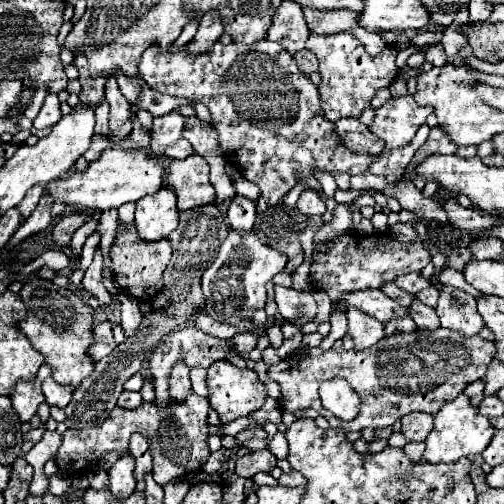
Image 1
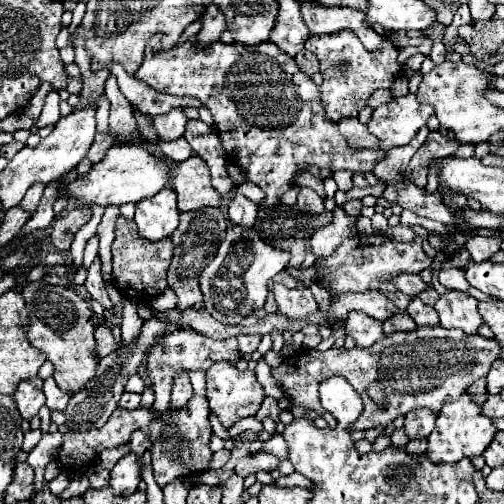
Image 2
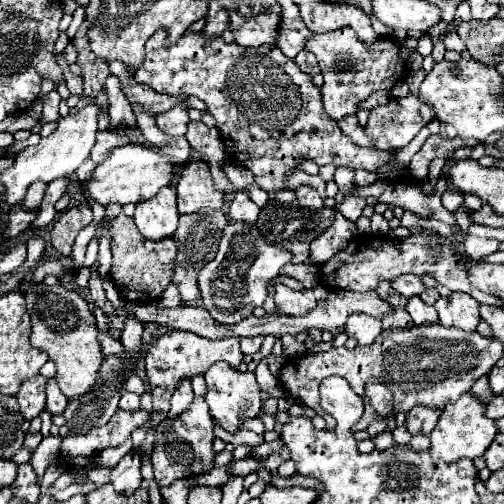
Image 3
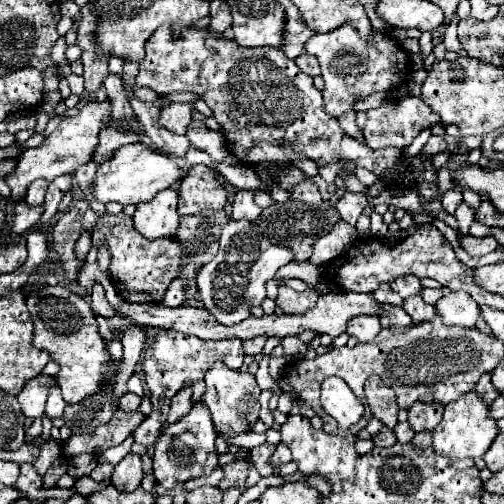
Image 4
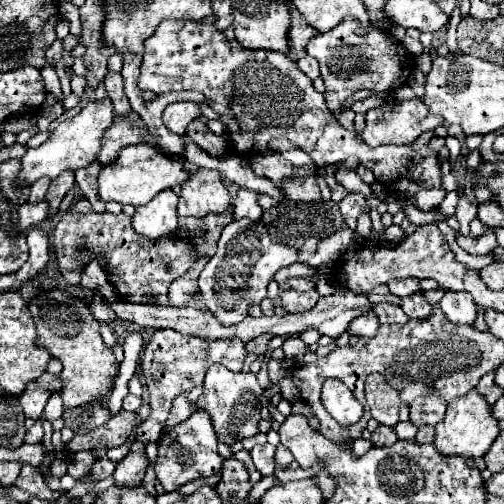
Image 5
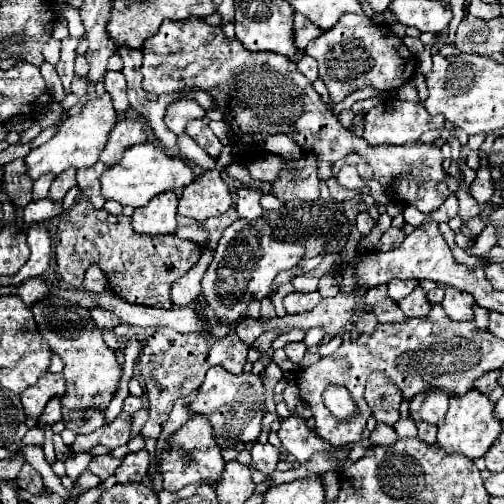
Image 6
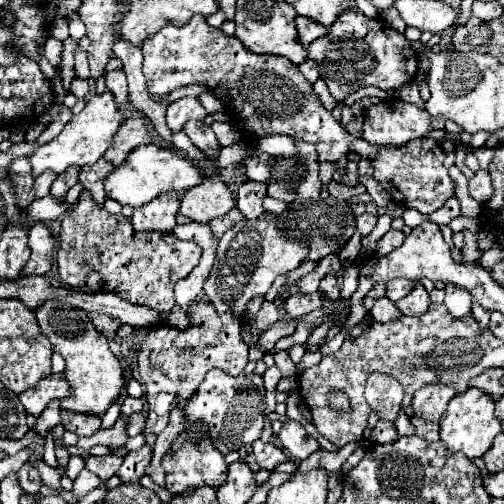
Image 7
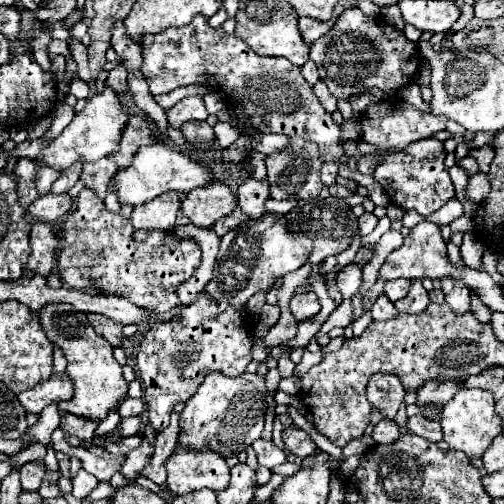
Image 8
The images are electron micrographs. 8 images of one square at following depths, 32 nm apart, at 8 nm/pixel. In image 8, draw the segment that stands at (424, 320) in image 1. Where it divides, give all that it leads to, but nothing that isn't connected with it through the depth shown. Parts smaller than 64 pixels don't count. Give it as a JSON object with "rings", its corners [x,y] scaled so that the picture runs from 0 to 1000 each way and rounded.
{"rings":[[[817,556],[813,579],[798,595],[790,595],[782,607],[790,611],[790,619],[802,619],[802,623],[833,623],[849,603],[853,595],[849,595],[849,579],[837,567],[837,556]]]}

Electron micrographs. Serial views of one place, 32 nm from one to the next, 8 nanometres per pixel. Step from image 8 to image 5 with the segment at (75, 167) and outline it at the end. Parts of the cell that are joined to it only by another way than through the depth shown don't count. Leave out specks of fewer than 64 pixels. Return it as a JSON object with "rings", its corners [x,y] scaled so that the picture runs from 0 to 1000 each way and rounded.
{"rings":[[[127,341],[119,345],[111,357],[99,361],[99,373],[91,381],[91,401],[103,413],[103,421],[95,421],[95,433],[103,433],[115,421],[115,405],[123,401],[127,385],[147,369],[147,341]]]}

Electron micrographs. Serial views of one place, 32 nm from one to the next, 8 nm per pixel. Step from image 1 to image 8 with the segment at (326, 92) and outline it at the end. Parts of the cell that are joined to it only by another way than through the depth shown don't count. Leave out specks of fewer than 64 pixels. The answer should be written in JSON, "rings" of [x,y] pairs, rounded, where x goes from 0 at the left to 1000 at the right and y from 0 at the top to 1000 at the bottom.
{"rings":[[[687,16],[667,48],[639,75],[615,87],[615,119],[627,123],[635,159],[643,159],[667,198],[690,194],[738,171],[758,179],[790,179],[821,159],[833,131],[833,107],[821,83],[813,83],[786,56],[722,32],[714,16]]]}

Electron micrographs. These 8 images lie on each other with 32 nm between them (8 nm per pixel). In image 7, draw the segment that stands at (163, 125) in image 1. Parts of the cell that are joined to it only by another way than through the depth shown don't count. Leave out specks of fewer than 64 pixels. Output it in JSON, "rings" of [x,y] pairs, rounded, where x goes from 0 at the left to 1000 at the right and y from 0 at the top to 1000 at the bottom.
{"rings":[[[373,190],[373,194],[361,194],[361,198],[349,198],[333,210],[333,222],[329,222],[329,246],[341,262],[357,262],[365,254],[365,246],[381,234],[393,234],[393,238],[405,238],[413,230],[413,222],[401,214],[401,206],[393,202],[389,190]]]}

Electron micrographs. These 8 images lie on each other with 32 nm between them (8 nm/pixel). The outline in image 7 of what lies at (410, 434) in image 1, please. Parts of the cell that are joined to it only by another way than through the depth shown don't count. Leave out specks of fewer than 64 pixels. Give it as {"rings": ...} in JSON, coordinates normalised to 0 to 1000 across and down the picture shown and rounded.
{"rings":[[[849,762],[841,766],[833,778],[825,778],[821,794],[817,794],[817,813],[821,825],[849,833],[849,837],[873,837],[889,794],[905,782],[905,774],[897,766],[877,766],[877,762]]]}

